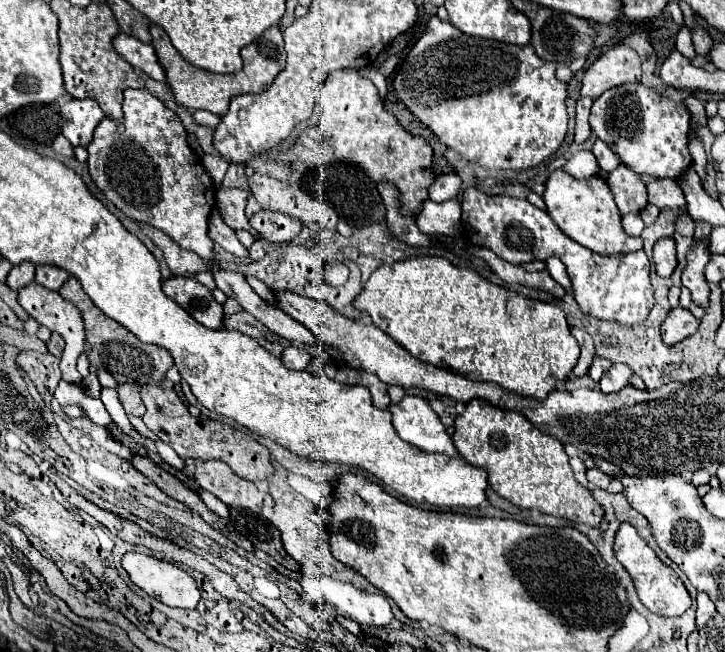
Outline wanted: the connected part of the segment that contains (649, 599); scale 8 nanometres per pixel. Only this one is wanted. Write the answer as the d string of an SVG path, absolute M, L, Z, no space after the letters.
M623 523L619 527L617 537L615 537L615 545L613 545L613 553L615 553L615 559L631 575L641 603L651 613L663 615L663 617L679 617L679 615L683 615L691 607L691 597L689 597L683 581L679 579L679 575L655 555L655 551L639 537L639 533L635 531L633 525Z

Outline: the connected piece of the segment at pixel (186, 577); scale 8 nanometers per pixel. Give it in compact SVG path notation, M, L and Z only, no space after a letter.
M125 553L123 555L123 569L129 573L129 577L135 585L139 585L149 597L159 599L163 605L181 607L181 609L195 609L201 599L201 593L197 589L195 579L187 571L179 569L177 565L173 565L169 561L161 561L161 559L143 555L143 553Z

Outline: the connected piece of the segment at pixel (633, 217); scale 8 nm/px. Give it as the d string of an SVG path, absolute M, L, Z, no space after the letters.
M629 213L622 216L622 226L630 236L640 236L645 229L645 224L638 213Z

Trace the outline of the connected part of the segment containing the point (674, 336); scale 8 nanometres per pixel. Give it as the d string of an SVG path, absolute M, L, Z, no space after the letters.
M675 307L669 311L667 319L661 323L661 339L665 345L675 345L695 333L699 321L683 307Z

